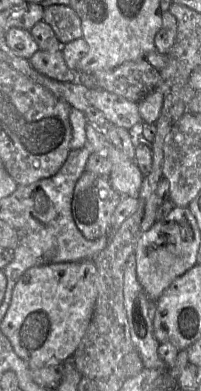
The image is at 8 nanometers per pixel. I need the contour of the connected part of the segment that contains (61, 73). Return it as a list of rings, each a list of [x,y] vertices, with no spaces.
[[[61,49],[37,51],[29,59],[29,63],[38,73],[52,80],[73,83],[77,78],[77,72],[67,67]]]

